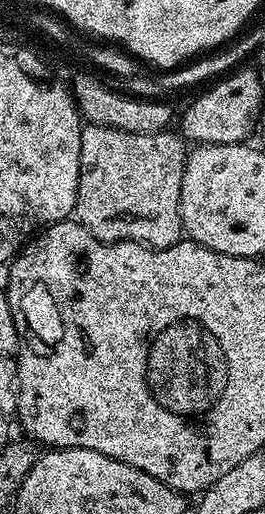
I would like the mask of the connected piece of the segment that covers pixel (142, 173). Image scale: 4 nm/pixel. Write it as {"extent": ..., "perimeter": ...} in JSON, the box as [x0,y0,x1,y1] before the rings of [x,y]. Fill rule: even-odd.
{"extent":[74,123,187,247],"perimeter":[[[95,123],[83,126],[78,196],[74,206],[77,222],[87,227],[102,243],[123,243],[130,239],[133,243],[145,243],[148,247],[170,247],[179,242],[184,235],[180,217],[180,185],[184,179],[187,154],[187,144],[173,130],[128,133],[124,129]]]}

